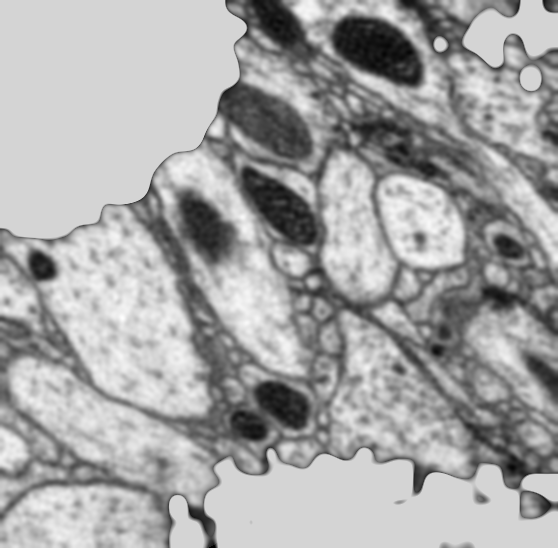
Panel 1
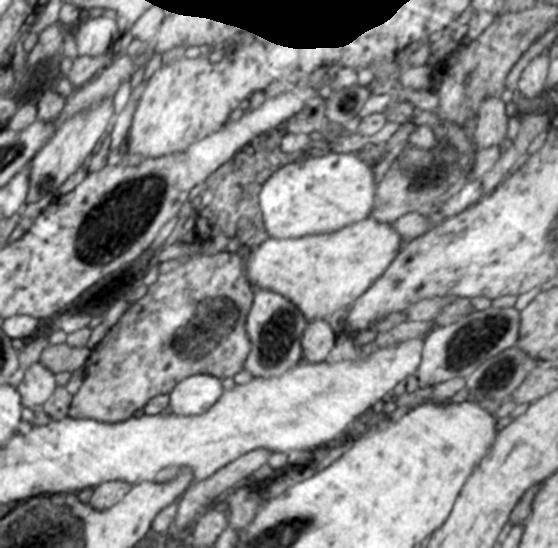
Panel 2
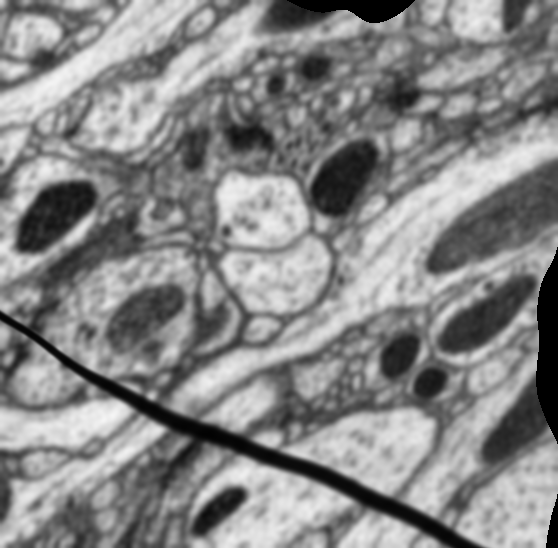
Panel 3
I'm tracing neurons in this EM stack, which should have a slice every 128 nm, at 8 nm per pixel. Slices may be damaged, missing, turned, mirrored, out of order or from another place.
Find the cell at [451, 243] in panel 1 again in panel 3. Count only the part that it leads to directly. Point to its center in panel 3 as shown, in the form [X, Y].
[255, 214]

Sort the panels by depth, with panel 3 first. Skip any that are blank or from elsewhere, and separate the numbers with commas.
3, 2, 1

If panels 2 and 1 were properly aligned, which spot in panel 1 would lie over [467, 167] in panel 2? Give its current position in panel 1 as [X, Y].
[460, 359]

